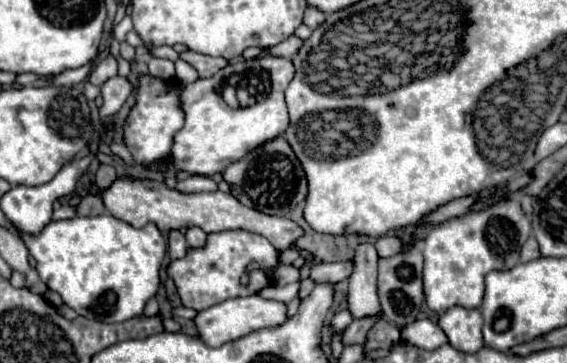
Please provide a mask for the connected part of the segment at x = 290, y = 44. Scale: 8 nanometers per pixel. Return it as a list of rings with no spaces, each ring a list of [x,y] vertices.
[[[291,36],[291,38],[287,38],[285,42],[273,46],[273,48],[271,48],[271,54],[273,54],[273,56],[283,56],[283,58],[293,58],[293,56],[299,52],[301,46],[303,46],[303,40],[297,38],[297,36]]]

